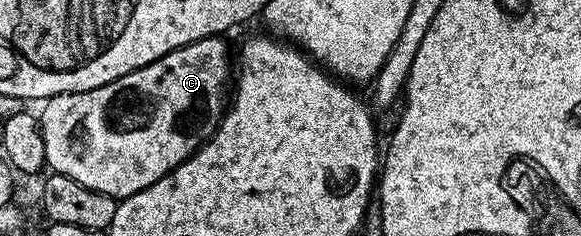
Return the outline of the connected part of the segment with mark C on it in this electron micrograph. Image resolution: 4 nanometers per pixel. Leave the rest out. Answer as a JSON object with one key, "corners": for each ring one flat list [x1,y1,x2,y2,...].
{"corners":[[221,35,209,36,172,50,156,62,140,66,140,70,132,70,132,74,124,74,96,90,50,97,45,101,46,109,40,112,47,165,80,182,80,186,88,186,88,190,115,198,136,194,164,178,209,141,226,115,232,72,230,76,230,48,222,40,225,39]]}

